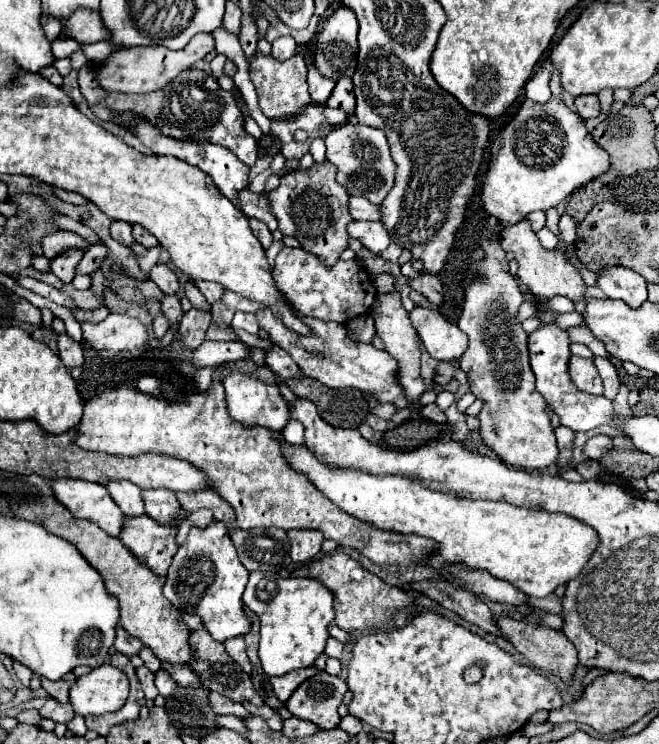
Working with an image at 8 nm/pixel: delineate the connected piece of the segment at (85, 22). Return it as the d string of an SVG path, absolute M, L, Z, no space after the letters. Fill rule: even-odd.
M81 8L79 12L71 14L71 20L67 20L67 32L73 40L81 44L91 44L91 42L101 42L111 38L111 30L103 24L103 18L99 12L91 12Z

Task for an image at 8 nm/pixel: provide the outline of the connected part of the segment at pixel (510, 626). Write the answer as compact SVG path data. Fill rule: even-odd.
M503 616L497 620L503 636L515 646L515 650L519 654L523 654L539 672L543 674L553 674L557 676L559 680L563 680L565 684L571 684L573 682L573 676L575 676L575 670L577 670L577 650L575 646L567 640L567 636L563 632L557 632L557 630L551 630L547 626L531 626L523 620L515 620L511 616Z

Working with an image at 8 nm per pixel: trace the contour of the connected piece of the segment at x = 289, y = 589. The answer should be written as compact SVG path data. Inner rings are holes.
M251 572L247 588L243 592L245 606L259 616L261 622L261 640L259 640L259 658L263 664L265 674L269 676L283 676L297 668L313 666L315 658L325 650L327 638L329 638L329 622L335 618L333 608L333 596L323 584L311 578L281 578L275 572ZM267 592L269 600L261 600L259 594Z

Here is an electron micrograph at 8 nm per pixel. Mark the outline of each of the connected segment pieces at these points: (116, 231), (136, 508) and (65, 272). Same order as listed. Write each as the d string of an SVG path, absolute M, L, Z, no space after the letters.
M113 222L111 224L111 236L119 242L119 244L123 244L123 246L127 246L127 248L131 248L133 246L133 236L131 236L131 224L127 224L127 222Z
M115 480L107 484L107 490L127 518L145 516L145 504L141 498L141 490L135 488L135 484L125 482L125 480Z
M63 252L63 256L57 256L51 262L51 272L65 284L69 284L75 276L75 266L79 264L83 252Z

